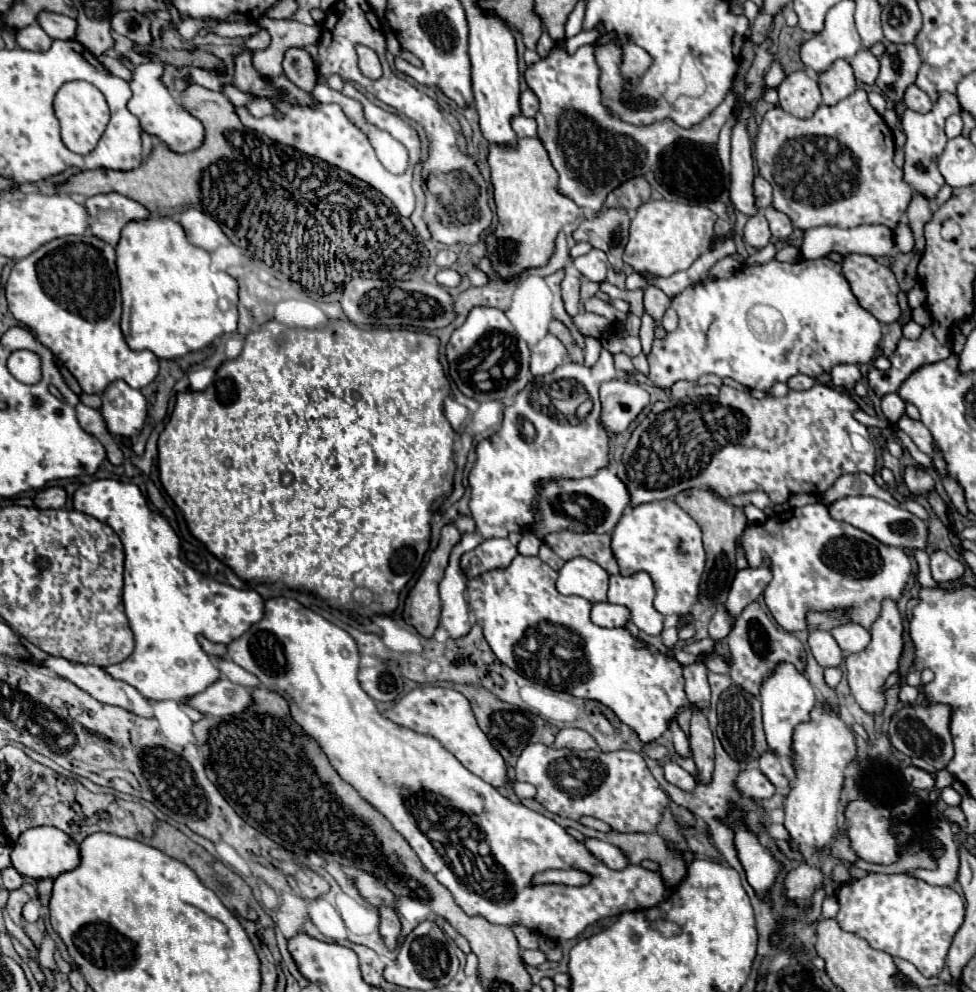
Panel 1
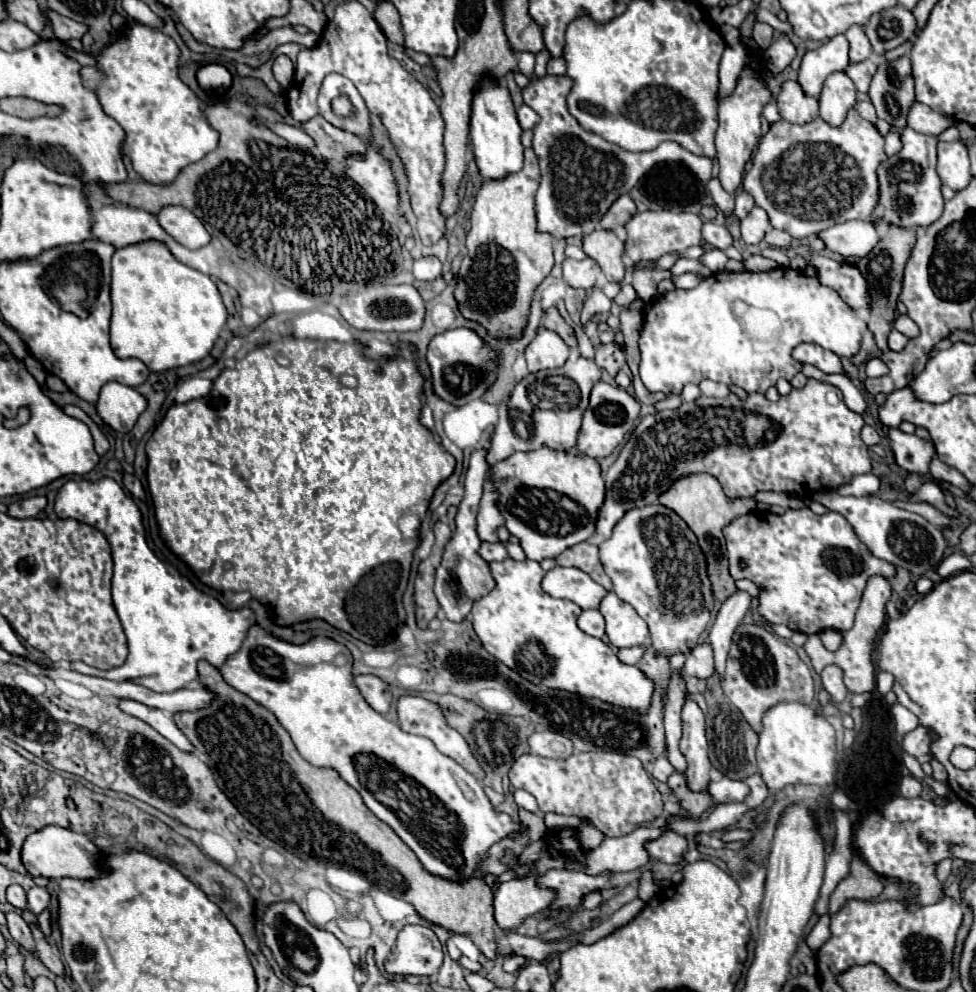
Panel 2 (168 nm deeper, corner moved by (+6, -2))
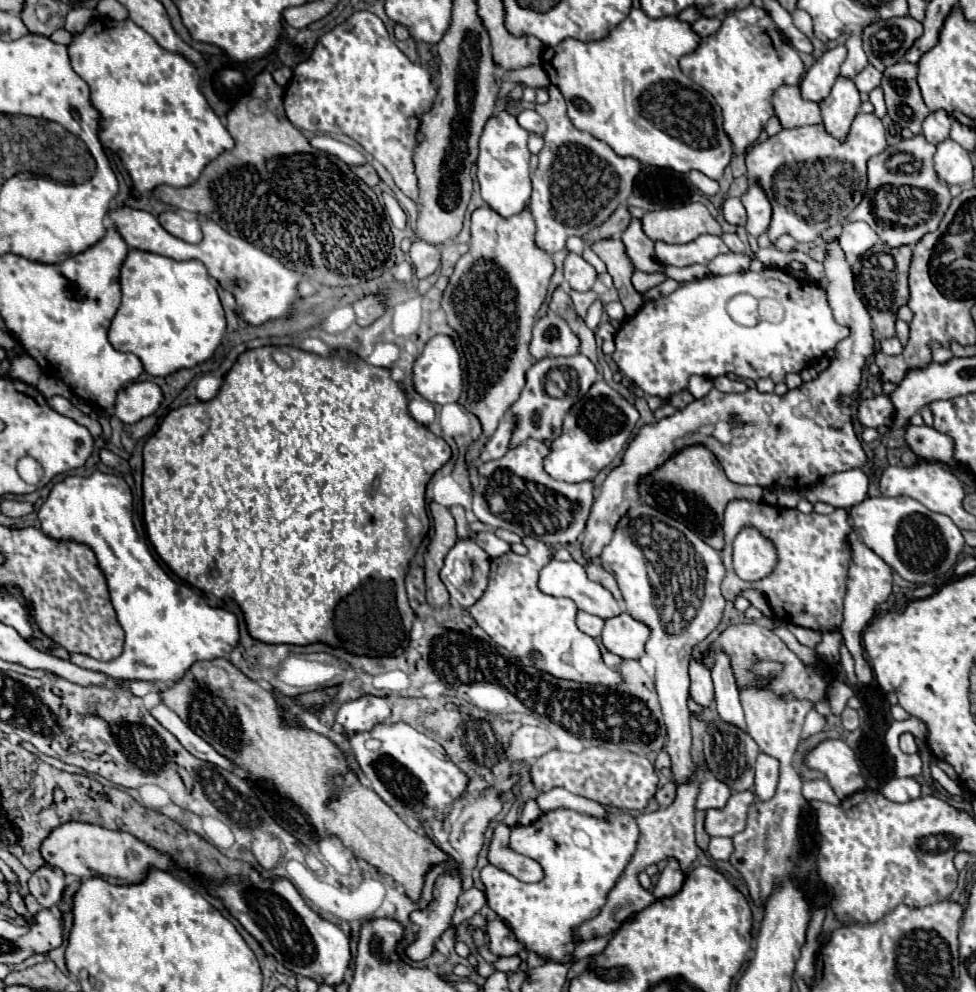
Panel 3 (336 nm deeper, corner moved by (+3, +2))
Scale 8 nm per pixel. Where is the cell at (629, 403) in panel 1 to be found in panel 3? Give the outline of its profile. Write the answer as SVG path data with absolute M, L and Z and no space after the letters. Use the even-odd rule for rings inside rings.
M604 380L594 382L588 394L580 398L574 408L570 408L562 426L562 434L552 440L550 454L544 460L546 472L562 482L594 480L596 474L620 454L638 418L640 416L636 406L628 402L620 392L616 392Z

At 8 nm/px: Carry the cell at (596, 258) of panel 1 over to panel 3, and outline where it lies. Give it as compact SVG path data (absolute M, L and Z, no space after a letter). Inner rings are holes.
M572 252L564 260L564 276L566 276L566 282L570 284L570 288L580 290L580 292L590 290L598 278L594 266L588 264L582 256L572 254Z

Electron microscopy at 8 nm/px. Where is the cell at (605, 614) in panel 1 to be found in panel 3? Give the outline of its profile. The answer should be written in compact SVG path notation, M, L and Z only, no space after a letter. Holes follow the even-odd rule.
M578 612L578 618L576 618L576 624L582 632L586 632L588 636L592 638L598 638L600 632L602 632L602 626L604 626L604 620L600 616L594 616L594 614L588 614L588 612Z

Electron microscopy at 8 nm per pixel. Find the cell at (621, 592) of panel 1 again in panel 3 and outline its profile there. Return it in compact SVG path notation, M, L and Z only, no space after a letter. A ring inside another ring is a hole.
M628 612L608 618L602 630L604 646L626 660L642 658L644 644L648 638L650 638L650 628L644 622L632 618Z

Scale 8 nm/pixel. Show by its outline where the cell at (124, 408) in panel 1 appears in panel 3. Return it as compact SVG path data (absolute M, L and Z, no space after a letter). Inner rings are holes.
M132 382L118 392L114 402L114 416L124 424L134 424L154 414L162 398L162 390L154 382Z

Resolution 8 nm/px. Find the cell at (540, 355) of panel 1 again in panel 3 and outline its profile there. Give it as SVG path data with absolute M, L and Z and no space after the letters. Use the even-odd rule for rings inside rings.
M548 312L534 324L530 354L536 360L542 358L558 358L558 356L572 356L578 352L580 340L572 334L566 320Z

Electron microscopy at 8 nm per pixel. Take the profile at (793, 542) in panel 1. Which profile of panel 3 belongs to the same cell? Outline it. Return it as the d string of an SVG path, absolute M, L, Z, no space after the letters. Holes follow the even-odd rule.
M732 500L724 512L724 538L726 546L722 552L726 576L722 580L722 596L726 600L736 600L738 590L758 588L766 594L766 600L772 608L772 614L786 622L804 626L816 632L834 632L840 630L844 620L844 596L846 596L846 580L848 568L852 564L852 546L848 536L852 534L852 526L848 522L848 512L844 508L836 508L832 514L802 514L800 510L788 510L780 506L770 506L766 502L750 502L750 500ZM742 528L756 528L764 538L768 538L776 552L778 562L764 580L744 582L736 576L732 568L732 542Z

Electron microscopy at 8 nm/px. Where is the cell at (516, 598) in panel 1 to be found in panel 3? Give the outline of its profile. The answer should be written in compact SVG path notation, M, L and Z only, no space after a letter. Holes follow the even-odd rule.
M526 536L522 542L528 546L526 556L508 552L492 560L490 584L482 598L468 608L472 618L496 644L506 648L526 666L534 666L552 674L554 678L574 680L580 684L622 684L622 674L604 664L596 640L578 630L578 606L570 598L554 598L538 588L540 570L552 560L550 546L530 536Z

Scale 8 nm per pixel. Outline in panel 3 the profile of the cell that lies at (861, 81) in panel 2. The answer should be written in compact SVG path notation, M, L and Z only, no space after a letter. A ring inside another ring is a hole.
M868 64L862 72L858 72L854 76L854 84L856 88L862 92L862 94L868 94L872 92L876 86L880 86L880 78L882 78L882 72L878 72L872 64Z

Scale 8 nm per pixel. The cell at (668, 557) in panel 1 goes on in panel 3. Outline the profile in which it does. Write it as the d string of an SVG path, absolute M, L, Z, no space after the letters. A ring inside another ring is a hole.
M636 504L620 518L612 542L600 554L600 564L616 578L626 610L652 630L646 642L646 654L654 658L656 666L656 690L668 728L666 752L672 758L676 782L684 782L692 776L694 766L690 756L690 710L686 706L690 686L688 660L694 646L722 620L726 604L720 594L720 582L726 574L722 556L682 522L648 504Z

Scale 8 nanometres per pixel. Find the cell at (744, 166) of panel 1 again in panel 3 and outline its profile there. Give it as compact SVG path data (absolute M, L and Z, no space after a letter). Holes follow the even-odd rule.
M756 6L726 14L720 32L702 38L702 46L696 52L682 56L680 68L698 86L708 90L722 108L724 132L732 142L732 156L746 152L758 140L768 118L774 114L772 94L780 86L798 84L804 72L798 52L790 48L770 14Z

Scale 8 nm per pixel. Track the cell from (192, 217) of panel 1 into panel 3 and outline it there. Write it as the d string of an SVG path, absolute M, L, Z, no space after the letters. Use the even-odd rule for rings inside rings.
M168 210L168 212L162 212L158 216L158 222L162 224L164 230L168 230L172 236L184 240L184 242L190 242L190 244L198 244L202 240L202 228L196 220L186 220L182 218L178 212L174 210Z

